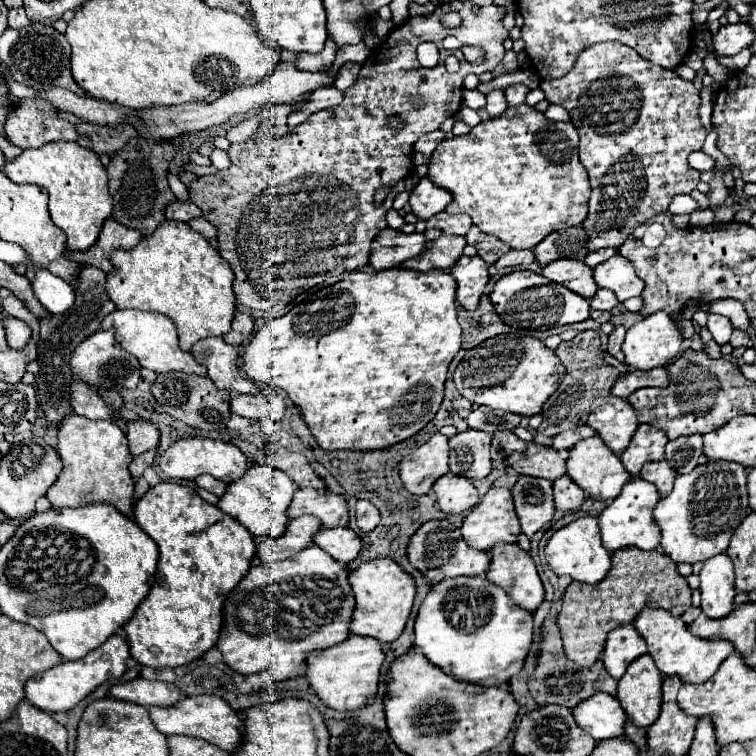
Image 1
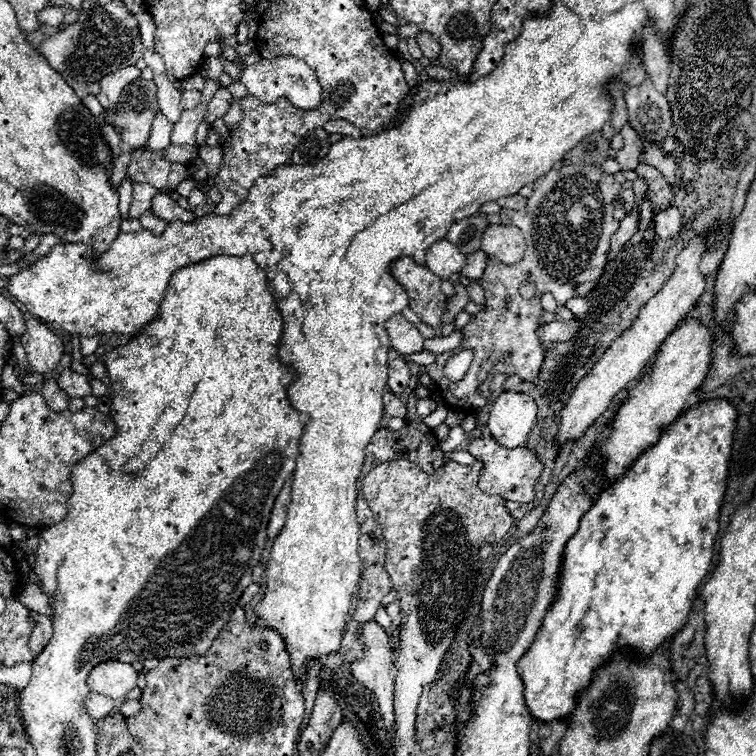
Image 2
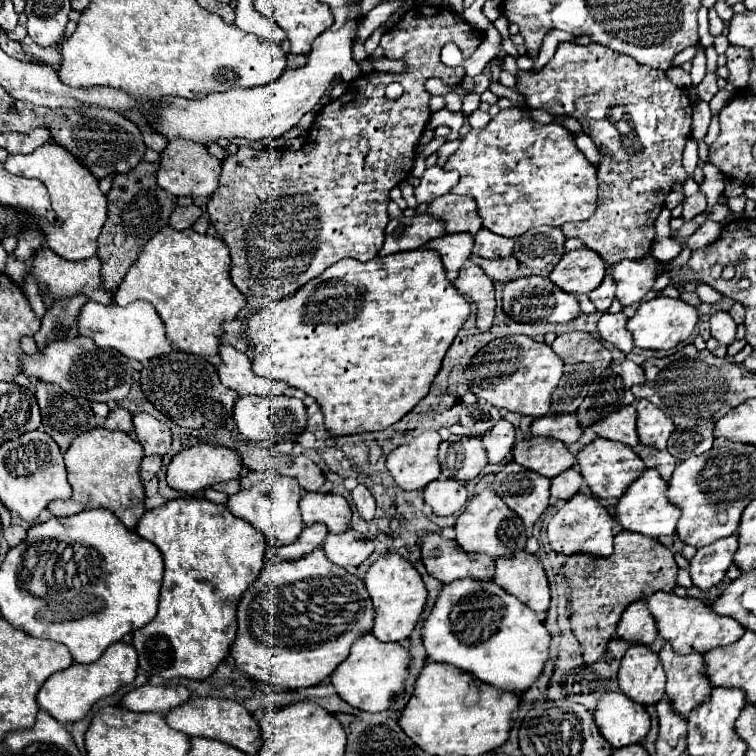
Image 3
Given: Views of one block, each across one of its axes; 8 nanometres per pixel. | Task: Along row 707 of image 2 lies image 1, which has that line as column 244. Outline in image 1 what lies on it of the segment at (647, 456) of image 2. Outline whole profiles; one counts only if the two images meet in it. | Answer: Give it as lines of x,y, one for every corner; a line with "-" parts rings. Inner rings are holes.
162,482
150,488
136,502
134,520
158,544
160,560
150,594
138,606
134,618
130,618
130,622
124,626
130,654
142,666
156,670
184,666
204,656
204,652
208,652
218,642
222,630
222,604
242,580
242,576
250,570
250,562
256,556
254,536
218,506
204,502
194,488
170,482

